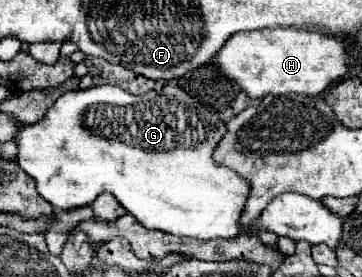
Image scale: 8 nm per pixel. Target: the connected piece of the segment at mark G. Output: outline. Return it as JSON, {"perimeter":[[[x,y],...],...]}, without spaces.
{"perimeter":[[[210,61],[208,65],[204,67],[198,67],[196,69],[196,75],[202,75],[202,83],[200,87],[196,89],[196,93],[190,93],[186,91],[180,83],[176,81],[170,81],[170,83],[164,83],[164,85],[158,85],[156,89],[148,91],[148,93],[142,93],[142,95],[132,95],[130,91],[122,89],[122,87],[116,87],[116,85],[100,85],[100,87],[90,87],[90,89],[78,89],[78,91],[68,91],[66,95],[58,97],[58,101],[52,105],[52,109],[48,109],[48,113],[44,115],[44,119],[40,119],[38,123],[34,125],[24,125],[20,127],[18,135],[16,135],[16,143],[18,143],[18,165],[36,181],[36,191],[56,209],[56,211],[72,211],[72,209],[78,209],[78,207],[84,207],[84,205],[90,205],[100,193],[106,193],[110,191],[116,201],[132,215],[136,217],[136,221],[140,225],[144,225],[146,229],[158,229],[158,231],[164,231],[164,233],[170,233],[170,235],[176,235],[176,237],[192,237],[192,239],[198,239],[198,241],[210,241],[210,239],[234,239],[238,235],[256,235],[256,231],[272,231],[276,233],[278,237],[290,237],[292,241],[308,241],[310,245],[318,245],[318,243],[326,243],[330,249],[336,249],[338,243],[340,243],[340,237],[342,237],[342,225],[344,225],[344,219],[338,217],[336,213],[328,211],[328,207],[322,203],[322,201],[316,201],[316,199],[308,199],[306,195],[302,193],[284,193],[280,197],[276,197],[272,203],[268,203],[268,207],[260,213],[260,217],[252,223],[252,227],[244,225],[242,223],[242,213],[244,213],[244,205],[246,205],[246,199],[250,195],[250,181],[244,179],[242,175],[236,175],[236,171],[228,169],[228,167],[222,167],[214,161],[214,149],[218,147],[220,139],[224,137],[226,133],[226,123],[220,119],[218,115],[218,109],[232,109],[232,103],[234,103],[234,97],[238,95],[240,87],[238,85],[232,85],[234,81],[230,81],[228,77],[224,77],[218,69],[216,69],[216,63]]]}

